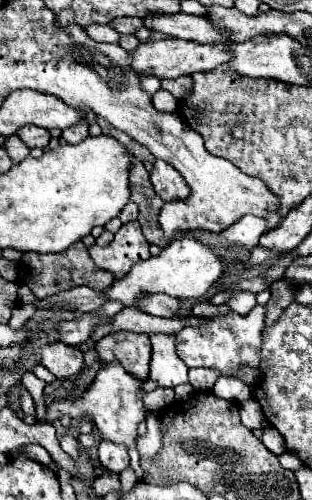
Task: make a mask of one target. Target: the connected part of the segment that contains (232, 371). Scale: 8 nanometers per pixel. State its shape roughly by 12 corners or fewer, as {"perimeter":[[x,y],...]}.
{"perimeter":[[266,306],[176,334],[188,368],[258,368]]}

